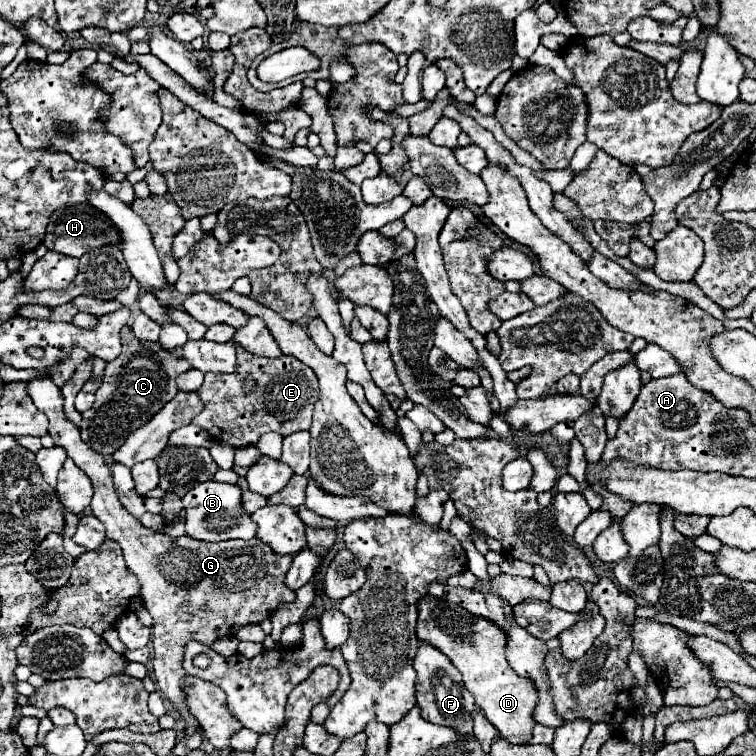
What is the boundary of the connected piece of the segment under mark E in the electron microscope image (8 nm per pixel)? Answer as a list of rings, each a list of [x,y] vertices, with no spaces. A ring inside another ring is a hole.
[[[237,347],[237,359],[239,371],[235,375],[205,375],[205,381],[197,391],[205,403],[205,409],[193,419],[193,423],[203,427],[211,437],[215,437],[215,441],[231,443],[231,447],[255,445],[267,431],[281,433],[283,437],[297,431],[307,431],[311,425],[315,401],[319,399],[315,373],[307,365],[287,355],[269,359],[243,351],[243,347]],[[247,375],[257,381],[257,389],[251,395],[243,389],[243,381]]]

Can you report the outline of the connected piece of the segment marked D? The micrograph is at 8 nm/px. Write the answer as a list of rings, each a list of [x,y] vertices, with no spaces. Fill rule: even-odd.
[[[423,595],[417,603],[417,637],[423,643],[437,647],[463,675],[465,687],[473,693],[475,703],[495,725],[499,735],[509,743],[527,743],[535,727],[533,709],[537,691],[531,681],[521,679],[505,659],[505,635],[487,619],[467,615],[461,607],[451,607],[431,595]],[[447,607],[447,609],[445,609]],[[517,737],[517,739],[509,739]]]

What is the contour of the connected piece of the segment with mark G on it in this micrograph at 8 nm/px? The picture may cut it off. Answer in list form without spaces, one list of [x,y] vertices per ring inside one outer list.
[[[35,377],[27,383],[27,395],[33,399],[35,407],[47,415],[49,419],[49,435],[53,437],[55,445],[63,447],[67,451],[67,455],[75,461],[75,465],[79,469],[83,469],[83,473],[91,479],[95,495],[91,501],[91,509],[93,515],[105,525],[107,529],[107,537],[117,541],[123,549],[127,567],[133,575],[139,577],[141,583],[141,599],[145,603],[145,607],[149,609],[151,617],[153,617],[153,649],[155,649],[155,657],[153,657],[153,671],[155,671],[155,679],[157,679],[157,687],[159,691],[179,709],[179,713],[183,715],[183,719],[189,723],[189,727],[185,729],[185,737],[191,737],[193,733],[197,733],[197,729],[193,727],[195,719],[191,719],[191,713],[187,711],[187,707],[183,707],[183,689],[179,687],[179,683],[183,681],[183,677],[187,675],[183,671],[183,647],[189,641],[199,641],[205,645],[211,645],[215,639],[222,637],[233,637],[241,627],[251,625],[251,623],[261,623],[265,619],[265,615],[271,615],[281,603],[291,603],[295,599],[295,593],[283,583],[287,569],[291,567],[293,557],[291,555],[275,555],[271,551],[271,547],[267,547],[263,541],[259,539],[251,539],[251,541],[223,541],[223,543],[205,543],[205,541],[195,541],[187,535],[179,537],[179,539],[167,539],[163,533],[159,531],[151,531],[147,527],[143,527],[121,503],[119,497],[113,489],[111,483],[111,471],[105,465],[101,455],[95,455],[95,451],[91,451],[91,447],[87,447],[81,437],[79,437],[79,427],[75,423],[71,423],[63,411],[63,393],[61,389],[51,381],[51,377]]]

